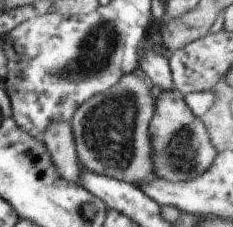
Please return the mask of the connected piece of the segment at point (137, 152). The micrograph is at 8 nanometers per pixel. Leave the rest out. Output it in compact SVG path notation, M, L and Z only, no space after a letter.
M141 69L123 74L109 90L91 96L74 113L70 124L81 168L141 186L157 177L152 160L149 124L155 111L156 97L147 74Z

